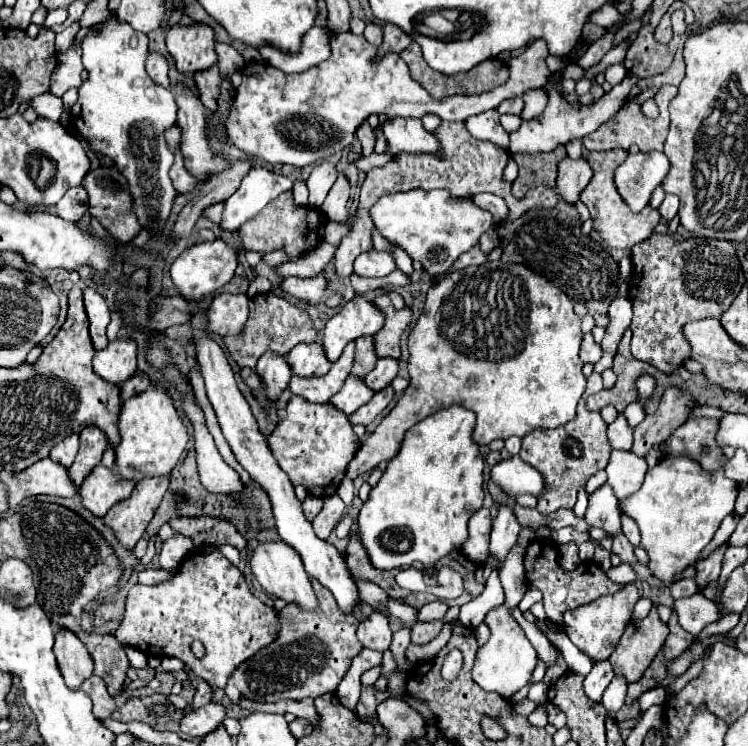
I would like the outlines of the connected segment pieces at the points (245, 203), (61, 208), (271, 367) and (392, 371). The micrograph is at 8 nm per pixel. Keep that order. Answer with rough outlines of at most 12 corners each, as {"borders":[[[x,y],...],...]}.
{"borders":[[[251,169],[228,198],[220,227],[228,231],[252,219],[288,189],[288,177]],[[82,185],[70,187],[52,213],[78,221],[88,209]],[[264,353],[256,371],[270,399],[278,399],[292,377],[278,353]],[[382,357],[364,377],[370,389],[388,387],[398,375],[398,359]]]}

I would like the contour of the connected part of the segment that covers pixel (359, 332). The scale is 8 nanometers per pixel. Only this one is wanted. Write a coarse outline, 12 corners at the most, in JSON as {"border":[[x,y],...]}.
{"border":[[356,295],[324,327],[326,357],[378,333],[382,311]]}

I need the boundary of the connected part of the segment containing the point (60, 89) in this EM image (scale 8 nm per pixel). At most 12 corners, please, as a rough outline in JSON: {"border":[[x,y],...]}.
{"border":[[80,43],[58,55],[50,91],[62,97],[82,85]]}

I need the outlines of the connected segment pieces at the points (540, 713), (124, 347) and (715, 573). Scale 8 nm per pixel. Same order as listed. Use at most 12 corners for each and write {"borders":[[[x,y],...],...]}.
{"borders":[[[538,707],[528,715],[534,727],[546,727],[544,707]],[[134,339],[110,341],[94,355],[94,371],[124,383],[136,373]],[[728,543],[716,547],[696,563],[700,589],[720,577]]]}

